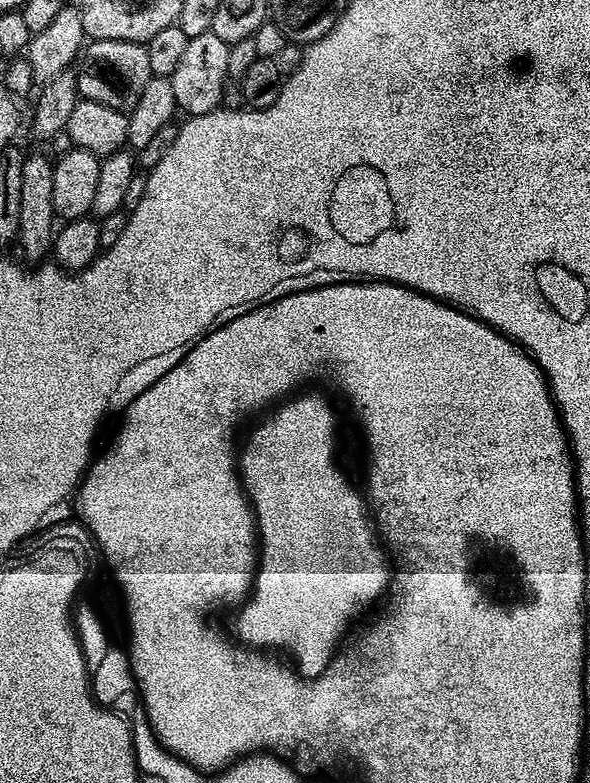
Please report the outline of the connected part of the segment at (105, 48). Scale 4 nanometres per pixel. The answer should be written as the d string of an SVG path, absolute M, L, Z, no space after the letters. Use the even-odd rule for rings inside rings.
M92 40L83 49L74 71L76 91L83 99L90 102L102 102L102 106L110 106L125 114L131 112L133 106L138 102L138 98L142 98L142 90L146 90L146 82L150 82L153 77L148 49L138 40Z

